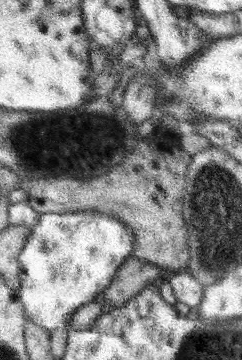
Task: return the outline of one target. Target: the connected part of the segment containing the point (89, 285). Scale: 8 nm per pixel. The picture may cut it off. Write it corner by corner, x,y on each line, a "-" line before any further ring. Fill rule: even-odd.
89,210
40,214
18,257
21,281
17,297
23,304
26,319
33,320
35,324
51,332
56,329
67,329
67,322
73,312
103,292
119,267
132,257
133,243
135,236
131,228
109,214

